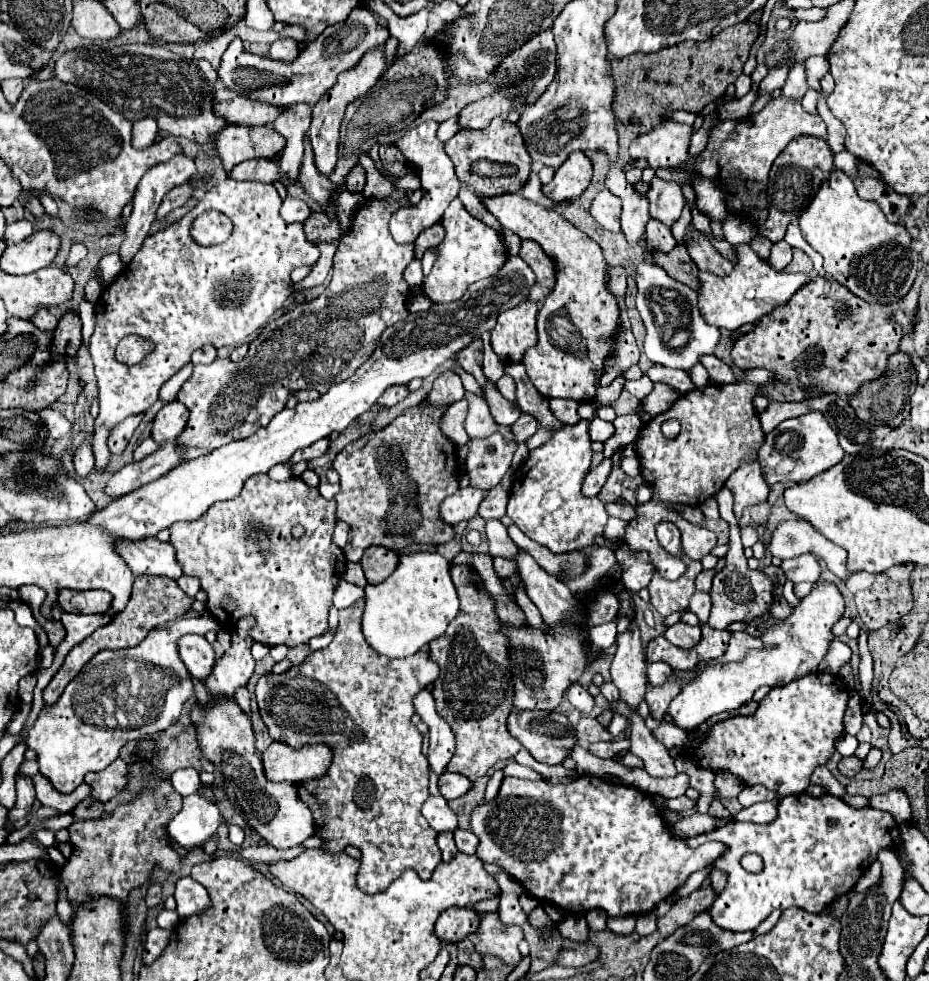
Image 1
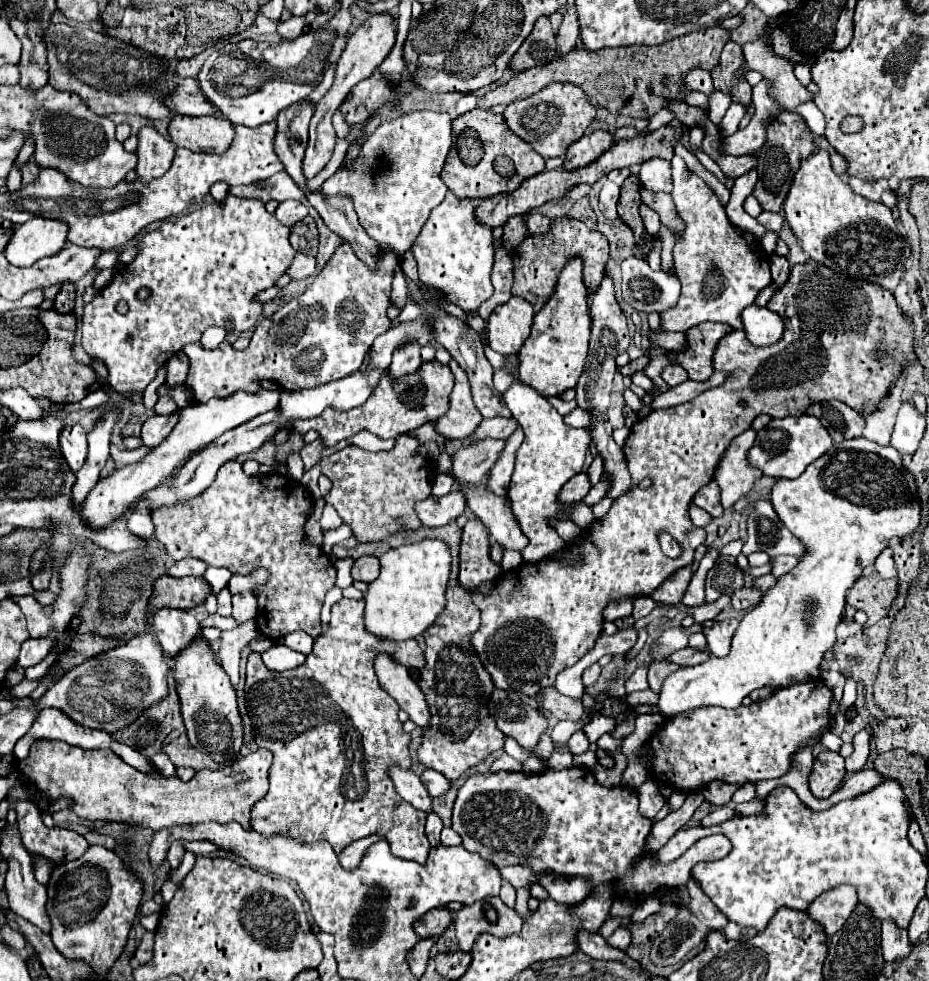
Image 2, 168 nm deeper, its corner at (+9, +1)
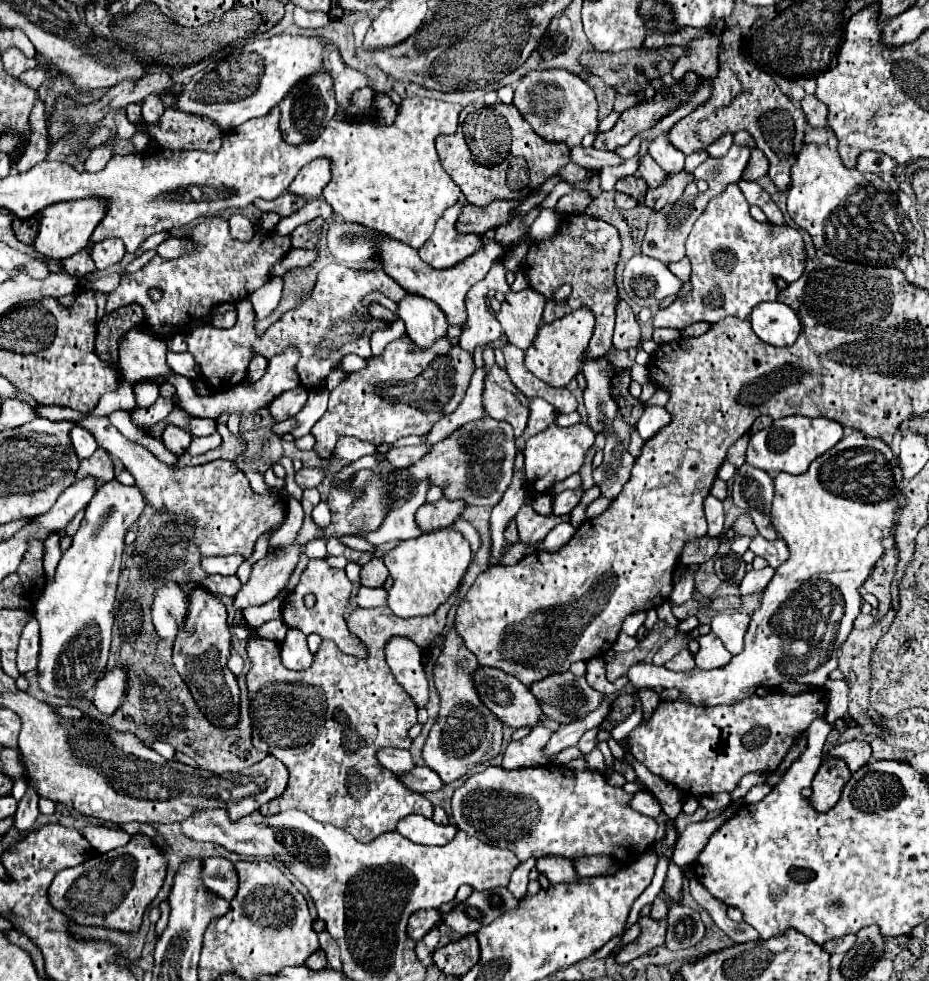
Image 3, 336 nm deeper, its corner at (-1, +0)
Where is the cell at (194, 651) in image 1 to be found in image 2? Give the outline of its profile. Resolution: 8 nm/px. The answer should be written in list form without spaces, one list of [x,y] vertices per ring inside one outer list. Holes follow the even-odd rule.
[[[160,609],[158,613],[154,613],[152,627],[164,655],[168,655],[170,659],[178,657],[184,647],[202,637],[200,623],[190,613],[178,609]]]

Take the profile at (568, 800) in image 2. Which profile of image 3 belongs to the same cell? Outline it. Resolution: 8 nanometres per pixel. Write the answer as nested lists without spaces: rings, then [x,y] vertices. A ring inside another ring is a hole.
[[[554,764],[516,770],[488,766],[484,772],[472,774],[460,788],[456,788],[452,796],[452,816],[460,830],[466,830],[470,836],[484,840],[486,844],[512,848],[520,860],[528,860],[530,856],[564,856],[576,860],[580,856],[612,854],[620,864],[628,864],[628,858],[636,858],[642,854],[642,850],[652,846],[658,828],[652,818],[628,808],[630,798],[632,796],[622,788],[610,786],[604,774],[592,770],[576,772]]]

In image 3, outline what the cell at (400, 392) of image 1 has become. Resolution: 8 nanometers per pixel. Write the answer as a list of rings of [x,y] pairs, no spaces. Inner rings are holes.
[[[406,294],[398,306],[398,316],[406,324],[406,334],[418,348],[428,348],[436,338],[448,330],[446,314],[436,302],[418,294]]]

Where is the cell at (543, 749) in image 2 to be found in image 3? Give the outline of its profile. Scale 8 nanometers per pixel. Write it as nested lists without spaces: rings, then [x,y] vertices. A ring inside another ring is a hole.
[[[536,726],[526,738],[522,740],[512,740],[506,746],[502,766],[512,770],[512,768],[526,768],[526,766],[540,766],[548,764],[544,756],[540,756],[540,748],[544,748],[544,742],[548,742],[548,736],[552,732],[544,726]]]

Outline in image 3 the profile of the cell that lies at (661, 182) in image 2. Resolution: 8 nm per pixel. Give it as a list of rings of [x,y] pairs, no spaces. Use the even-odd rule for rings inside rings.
[[[662,132],[648,146],[652,158],[664,168],[664,172],[680,172],[684,168],[684,154],[668,140],[668,132]]]

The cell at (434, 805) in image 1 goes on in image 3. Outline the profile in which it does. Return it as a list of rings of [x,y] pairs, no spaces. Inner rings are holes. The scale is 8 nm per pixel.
[[[380,748],[380,752],[376,756],[378,756],[380,764],[394,774],[404,774],[414,768],[410,752],[402,750],[402,748]]]

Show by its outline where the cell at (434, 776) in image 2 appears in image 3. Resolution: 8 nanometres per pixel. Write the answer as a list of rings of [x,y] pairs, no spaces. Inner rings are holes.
[[[414,766],[410,772],[398,776],[406,788],[414,790],[414,792],[436,792],[440,790],[444,784],[440,780],[440,776],[436,776],[436,772],[432,772],[428,766]]]

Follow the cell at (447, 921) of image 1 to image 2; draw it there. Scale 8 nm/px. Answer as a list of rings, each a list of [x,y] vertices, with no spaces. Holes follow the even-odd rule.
[[[438,907],[438,909],[428,911],[418,921],[414,931],[424,939],[424,937],[432,937],[432,935],[442,935],[450,923],[452,923],[452,913],[446,907]]]

